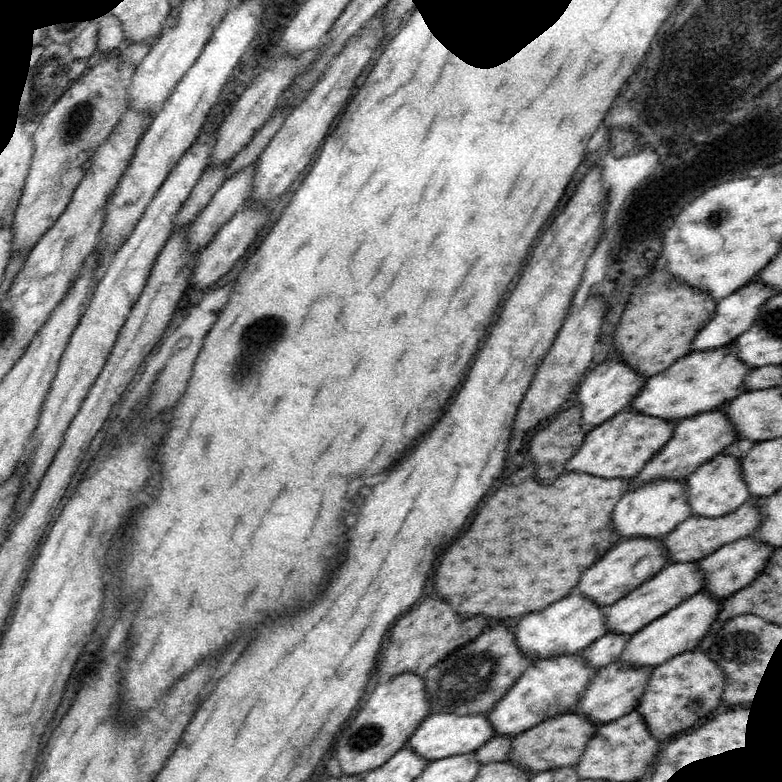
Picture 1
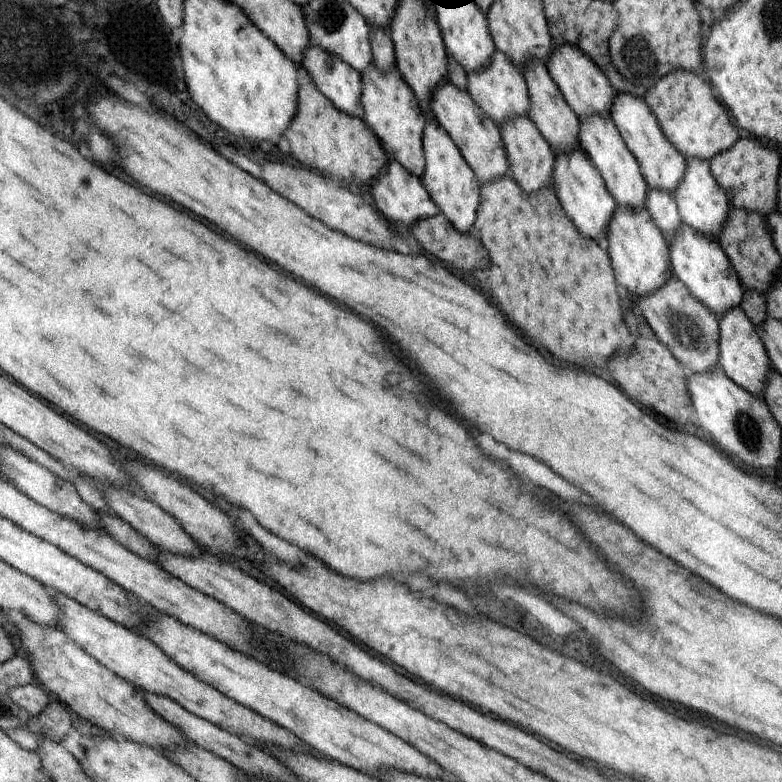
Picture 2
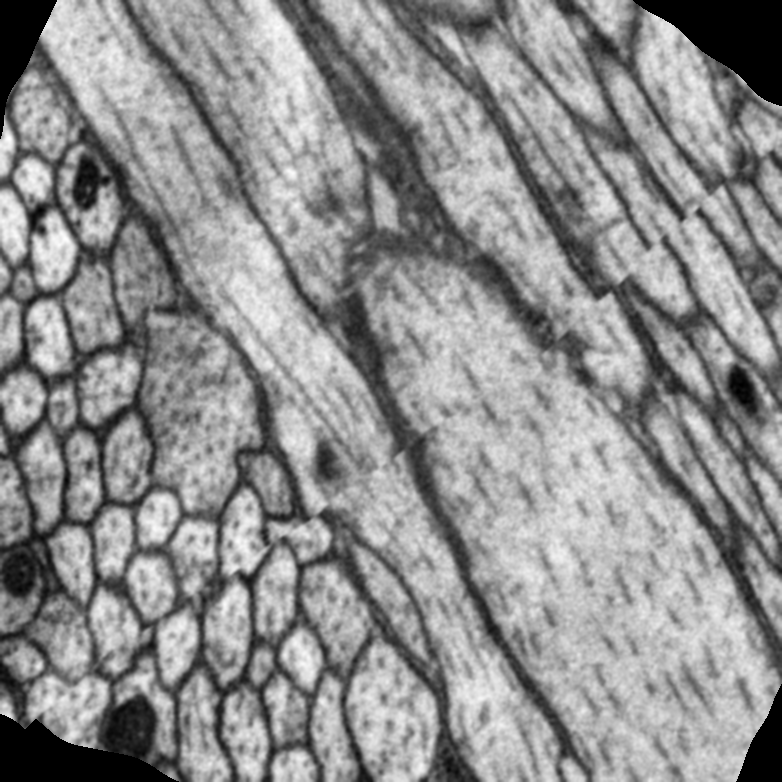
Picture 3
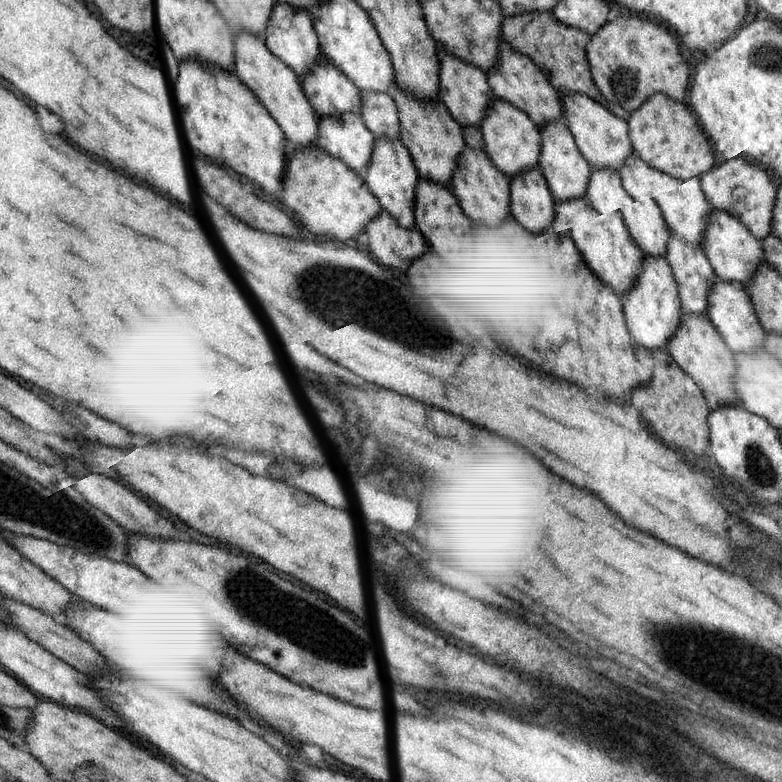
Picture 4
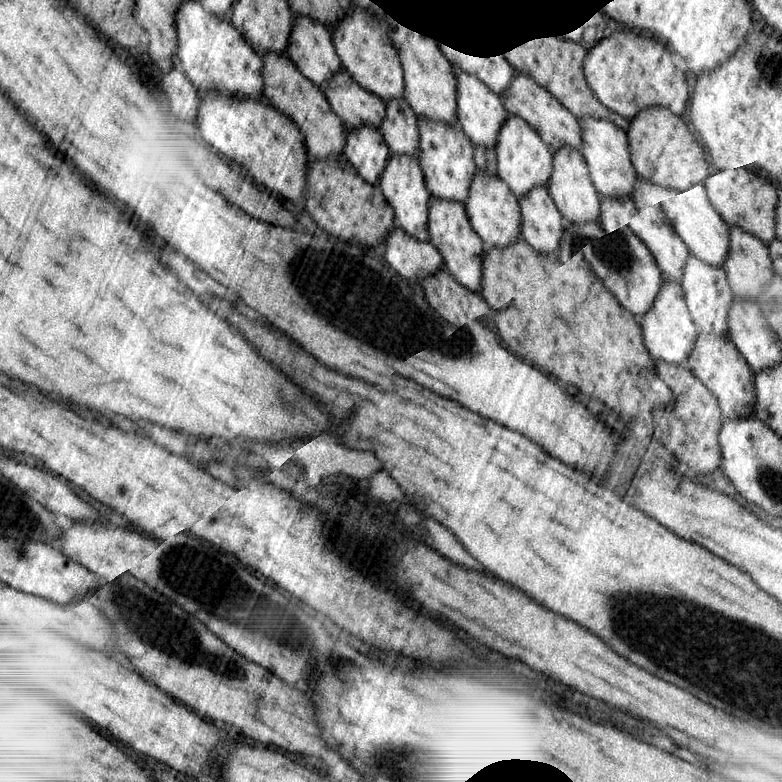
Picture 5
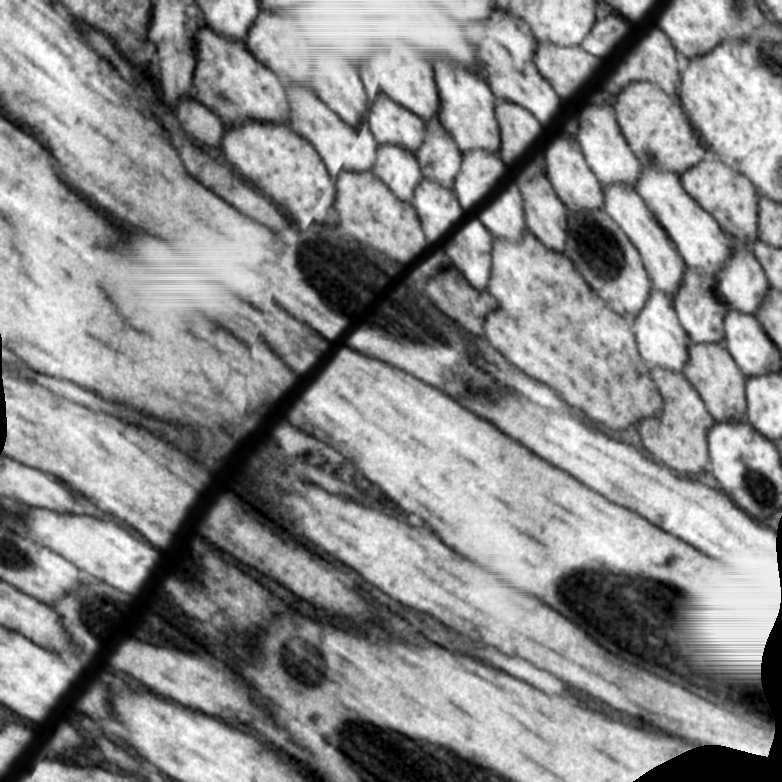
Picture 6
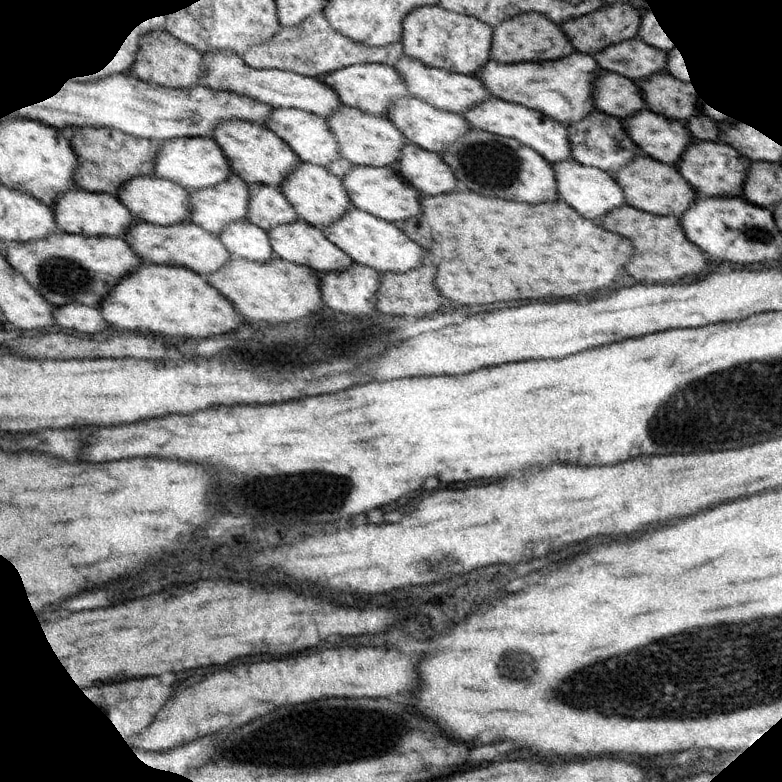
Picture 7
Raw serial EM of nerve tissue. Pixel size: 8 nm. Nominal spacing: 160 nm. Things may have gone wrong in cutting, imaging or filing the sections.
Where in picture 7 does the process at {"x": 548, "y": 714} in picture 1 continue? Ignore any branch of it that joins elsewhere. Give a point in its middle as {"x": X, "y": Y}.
{"x": 664, "y": 139}

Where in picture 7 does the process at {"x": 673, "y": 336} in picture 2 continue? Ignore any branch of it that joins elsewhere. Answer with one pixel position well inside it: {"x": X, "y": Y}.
{"x": 649, "y": 184}

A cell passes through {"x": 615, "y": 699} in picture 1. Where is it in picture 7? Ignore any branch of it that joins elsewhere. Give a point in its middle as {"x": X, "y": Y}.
{"x": 618, "y": 95}

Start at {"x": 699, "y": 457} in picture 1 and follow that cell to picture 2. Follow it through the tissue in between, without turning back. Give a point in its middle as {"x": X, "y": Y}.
{"x": 478, "y": 137}

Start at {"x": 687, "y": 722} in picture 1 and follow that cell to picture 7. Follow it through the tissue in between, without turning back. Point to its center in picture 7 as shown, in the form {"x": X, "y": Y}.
{"x": 445, "y": 39}

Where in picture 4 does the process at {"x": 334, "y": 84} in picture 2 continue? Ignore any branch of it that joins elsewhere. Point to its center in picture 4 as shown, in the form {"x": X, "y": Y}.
{"x": 344, "y": 134}

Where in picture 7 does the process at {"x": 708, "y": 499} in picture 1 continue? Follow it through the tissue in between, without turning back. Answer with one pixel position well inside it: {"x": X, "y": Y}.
{"x": 367, "y": 139}

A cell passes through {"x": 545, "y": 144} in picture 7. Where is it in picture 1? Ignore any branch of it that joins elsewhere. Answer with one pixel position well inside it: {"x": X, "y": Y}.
{"x": 676, "y": 583}

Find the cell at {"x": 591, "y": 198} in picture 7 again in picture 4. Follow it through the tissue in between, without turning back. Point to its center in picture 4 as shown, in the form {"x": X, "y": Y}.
{"x": 653, "y": 309}

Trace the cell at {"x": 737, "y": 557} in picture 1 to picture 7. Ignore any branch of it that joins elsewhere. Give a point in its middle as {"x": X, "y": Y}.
{"x": 452, "y": 91}

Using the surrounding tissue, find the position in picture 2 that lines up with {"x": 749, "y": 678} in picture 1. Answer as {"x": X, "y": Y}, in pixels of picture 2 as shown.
{"x": 677, "y": 32}

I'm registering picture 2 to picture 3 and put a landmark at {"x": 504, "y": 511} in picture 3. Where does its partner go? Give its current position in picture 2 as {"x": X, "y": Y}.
{"x": 240, "y": 327}

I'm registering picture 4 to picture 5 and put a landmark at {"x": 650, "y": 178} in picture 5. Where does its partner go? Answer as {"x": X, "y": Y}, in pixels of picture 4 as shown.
{"x": 647, "y": 178}

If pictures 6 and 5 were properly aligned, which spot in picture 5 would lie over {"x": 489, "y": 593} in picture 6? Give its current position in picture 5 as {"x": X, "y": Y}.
{"x": 503, "y": 602}

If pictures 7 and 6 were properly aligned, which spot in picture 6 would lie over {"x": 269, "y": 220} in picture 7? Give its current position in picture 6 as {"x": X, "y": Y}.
{"x": 432, "y": 188}

